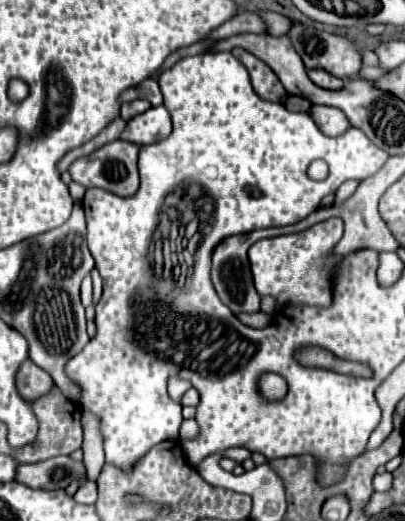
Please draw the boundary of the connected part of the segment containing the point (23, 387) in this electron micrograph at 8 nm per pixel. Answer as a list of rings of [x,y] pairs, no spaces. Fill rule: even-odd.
[[[27,359],[19,367],[19,373],[17,373],[17,389],[23,395],[23,399],[27,399],[27,401],[33,403],[39,397],[47,395],[53,389],[53,385],[55,385],[53,379],[41,367],[37,367],[33,361]]]

